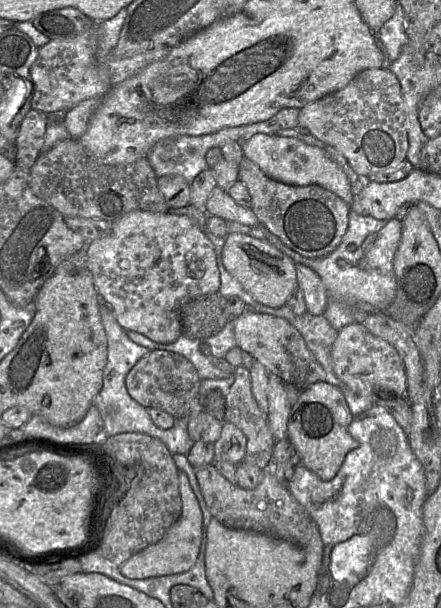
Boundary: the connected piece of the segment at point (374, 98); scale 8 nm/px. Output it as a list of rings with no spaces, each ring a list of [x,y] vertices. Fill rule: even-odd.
[[[389,70],[361,71],[344,88],[303,107],[298,120],[298,127],[334,147],[358,175],[395,170],[406,160],[409,145],[401,86]]]

